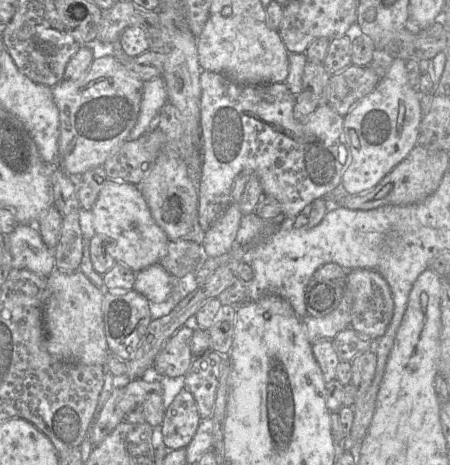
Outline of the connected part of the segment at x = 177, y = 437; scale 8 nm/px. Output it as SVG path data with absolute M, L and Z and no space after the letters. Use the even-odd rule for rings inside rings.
M187 388L182 389L166 409L161 425L166 448L186 448L198 428L200 419L193 395Z

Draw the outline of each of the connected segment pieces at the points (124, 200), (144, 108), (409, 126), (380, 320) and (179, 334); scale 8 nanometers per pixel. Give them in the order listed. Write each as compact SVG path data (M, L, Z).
M108 178L91 212L95 233L109 239L115 261L133 272L159 263L166 254L169 238L154 221L145 199L135 185Z
M162 77L144 82L138 120L131 130L127 140L137 140L150 129L155 118L160 114L163 106L168 103L166 83Z
M393 59L376 88L344 116L340 143L350 152L351 160L343 170L341 184L349 195L357 195L372 189L417 145L423 116L418 91L409 84L405 63L402 59Z
M357 268L348 270L346 289L352 294L350 327L370 339L379 341L386 333L394 314L394 300L388 282L376 270Z
M182 326L156 356L153 368L161 376L185 376L194 358L190 341L194 329Z

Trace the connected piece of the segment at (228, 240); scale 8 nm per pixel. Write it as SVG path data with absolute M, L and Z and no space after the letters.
M231 203L226 211L203 233L205 257L218 257L230 251L236 239L243 215L239 203Z

